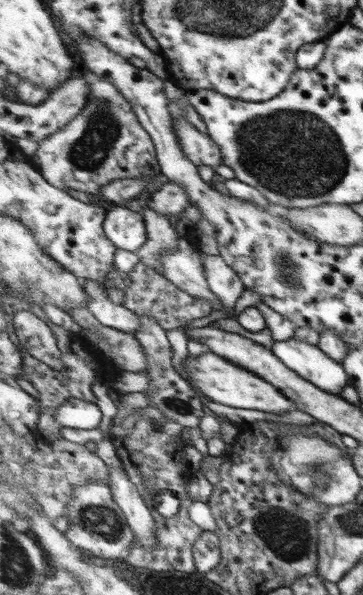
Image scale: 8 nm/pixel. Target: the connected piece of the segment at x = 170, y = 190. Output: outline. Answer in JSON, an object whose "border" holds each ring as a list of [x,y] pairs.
{"border":[[[167,180],[150,196],[149,206],[164,216],[182,215],[188,209],[191,200],[187,191],[177,181]]]}

